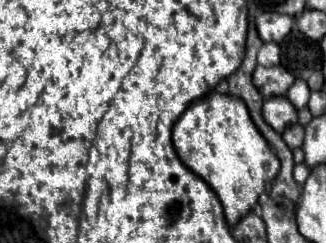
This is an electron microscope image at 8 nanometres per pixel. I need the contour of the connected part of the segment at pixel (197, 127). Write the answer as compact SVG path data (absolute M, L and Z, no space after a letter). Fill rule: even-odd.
M215 90L187 106L187 110L181 114L177 124L173 126L173 146L175 146L181 162L191 172L195 172L201 180L205 180L211 186L211 190L217 194L217 198L223 204L229 226L235 226L247 212L251 212L251 208L257 204L259 196L265 192L267 182L271 182L279 172L279 158L273 154L267 140L255 128L251 116L247 112L247 104L243 104L243 100L239 100L237 96L219 94Z

